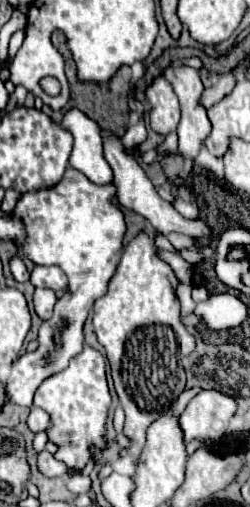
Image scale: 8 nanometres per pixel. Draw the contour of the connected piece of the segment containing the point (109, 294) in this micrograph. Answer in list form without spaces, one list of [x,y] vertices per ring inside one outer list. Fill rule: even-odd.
[[[141,232],[137,238],[129,242],[123,250],[121,262],[109,280],[105,296],[101,296],[93,306],[93,328],[99,344],[107,352],[107,360],[111,366],[111,376],[115,382],[115,392],[119,396],[119,404],[125,410],[125,428],[123,432],[133,440],[129,452],[139,458],[141,448],[145,444],[147,428],[161,416],[167,414],[177,400],[177,396],[185,390],[185,370],[181,360],[187,358],[197,344],[197,338],[189,334],[189,330],[179,320],[179,302],[177,302],[177,278],[173,268],[155,256],[153,238]]]

